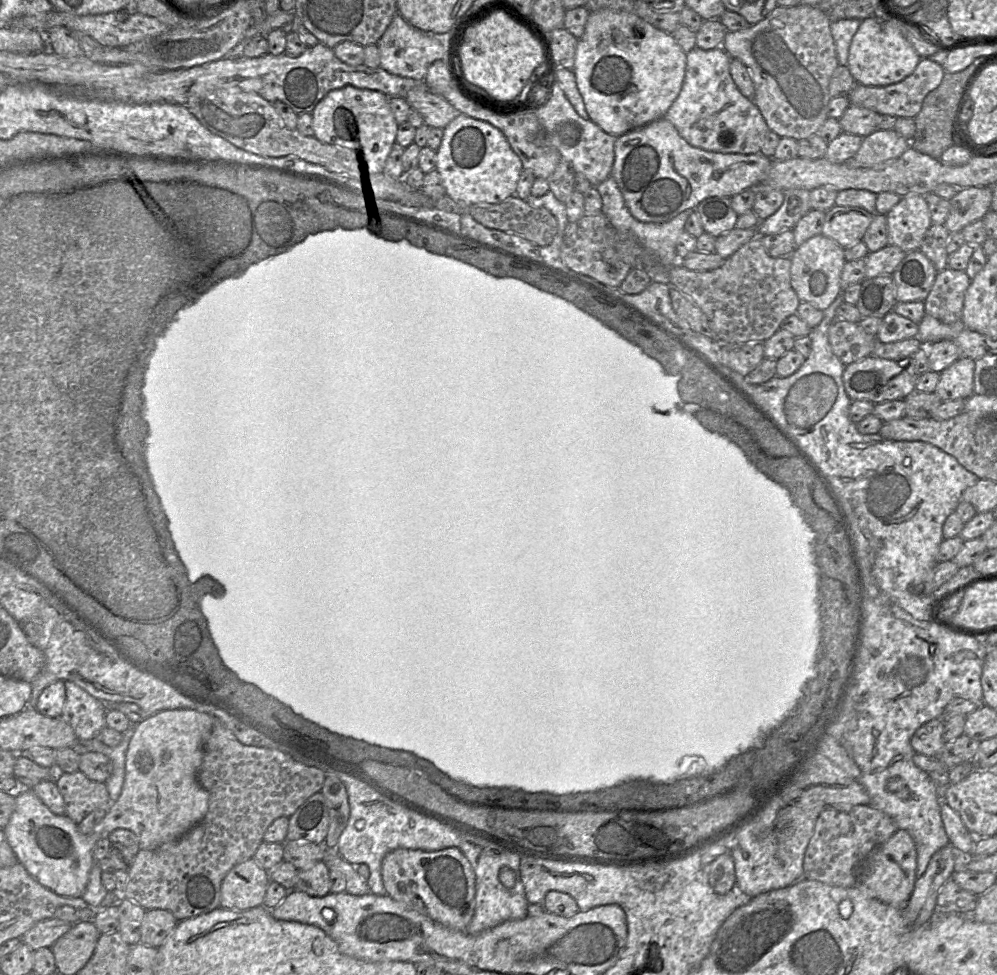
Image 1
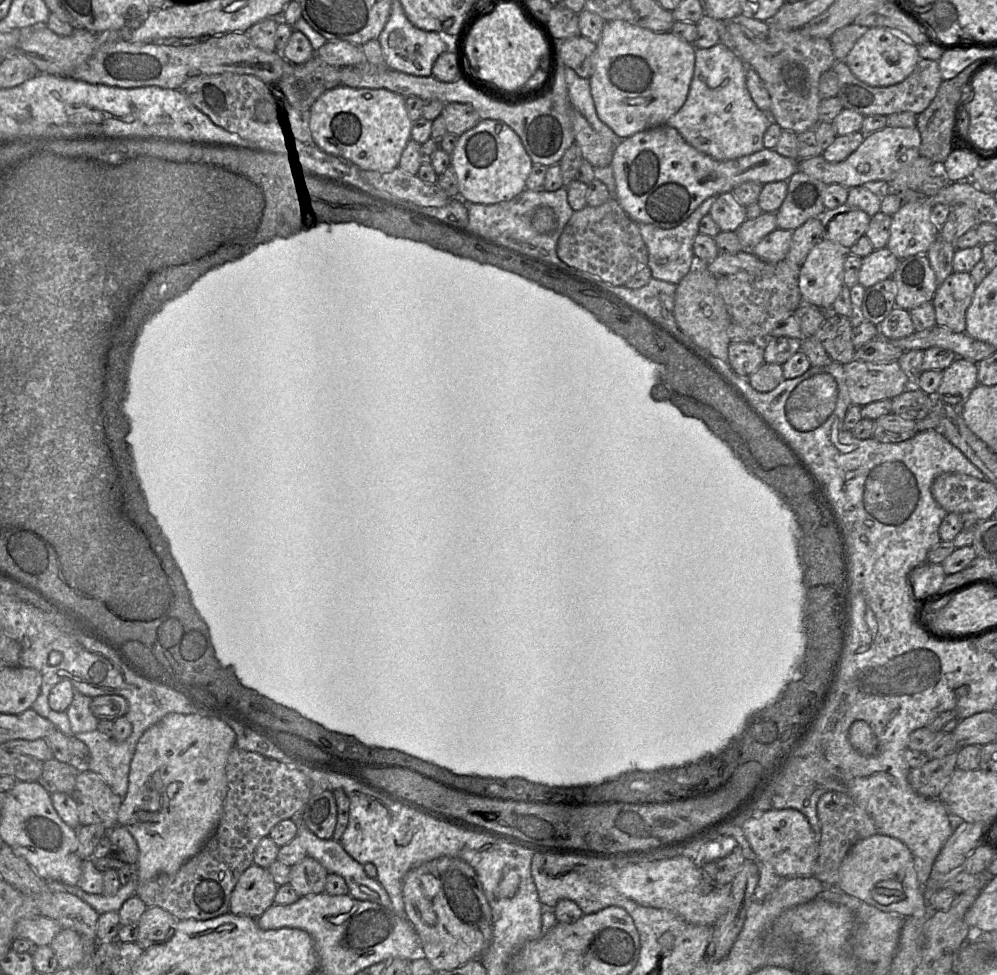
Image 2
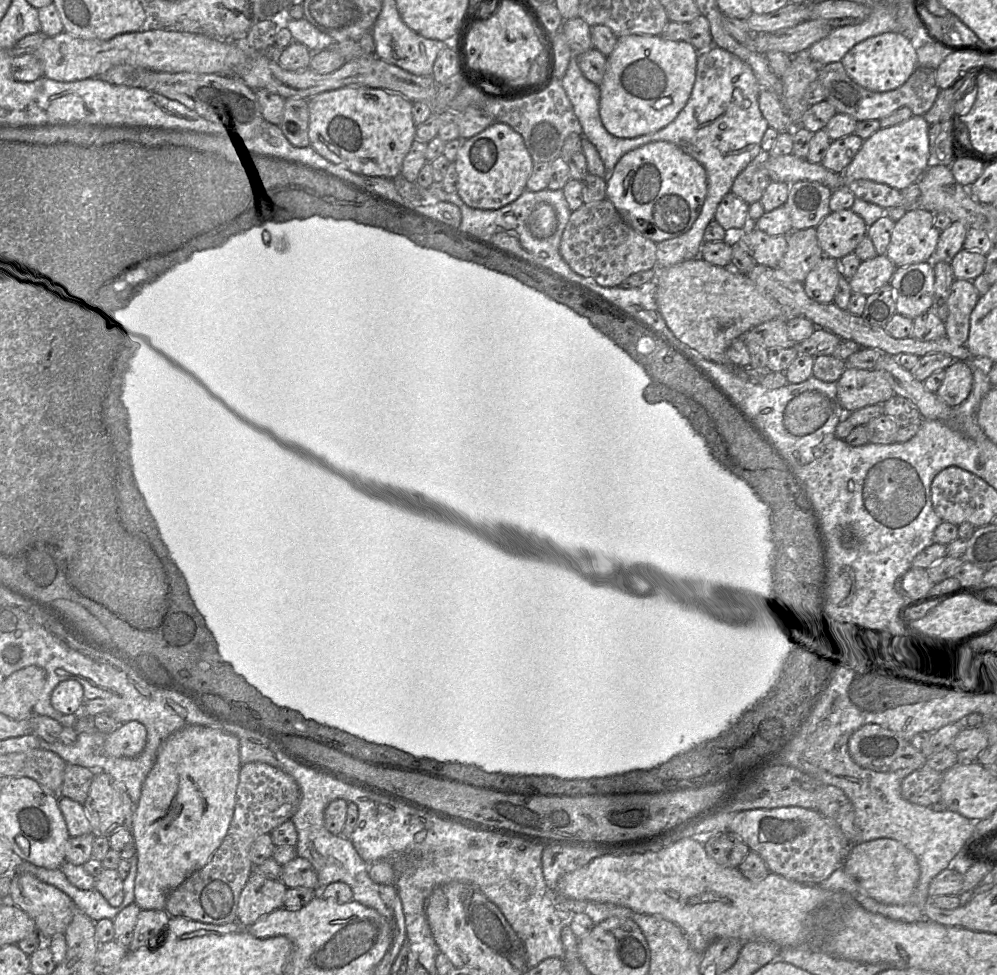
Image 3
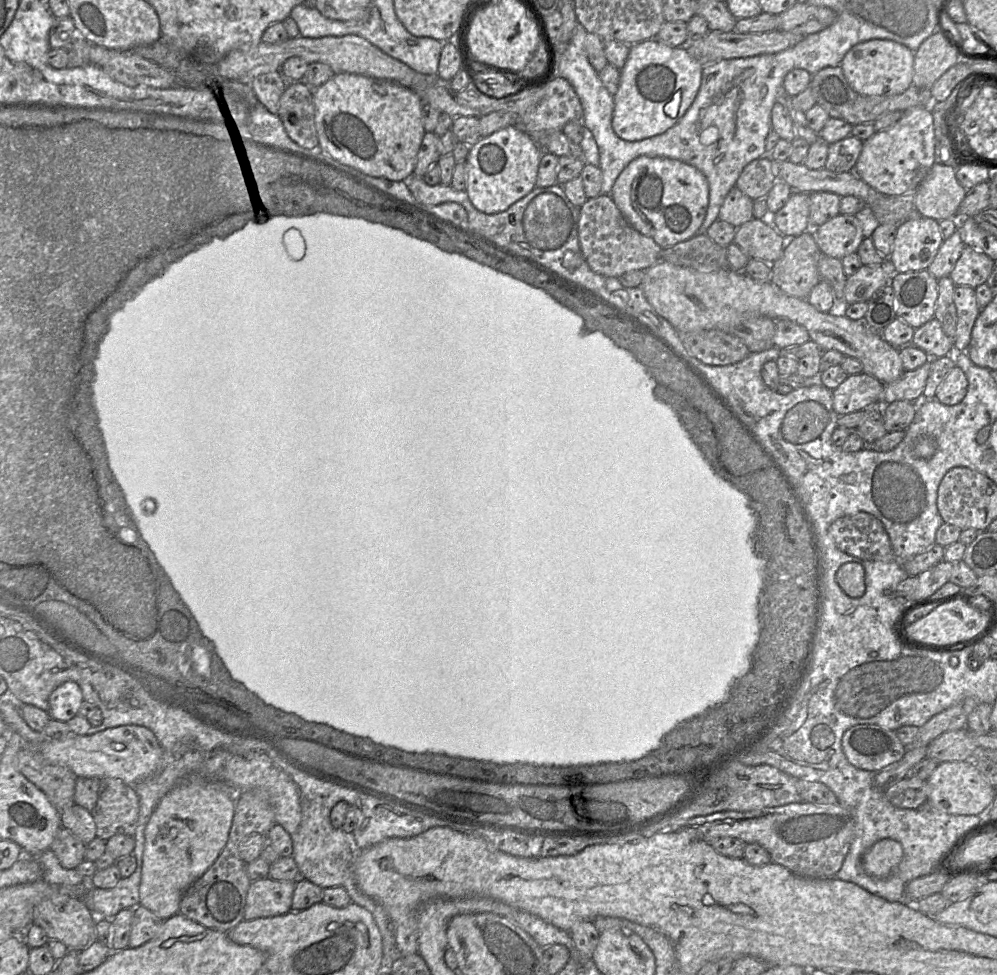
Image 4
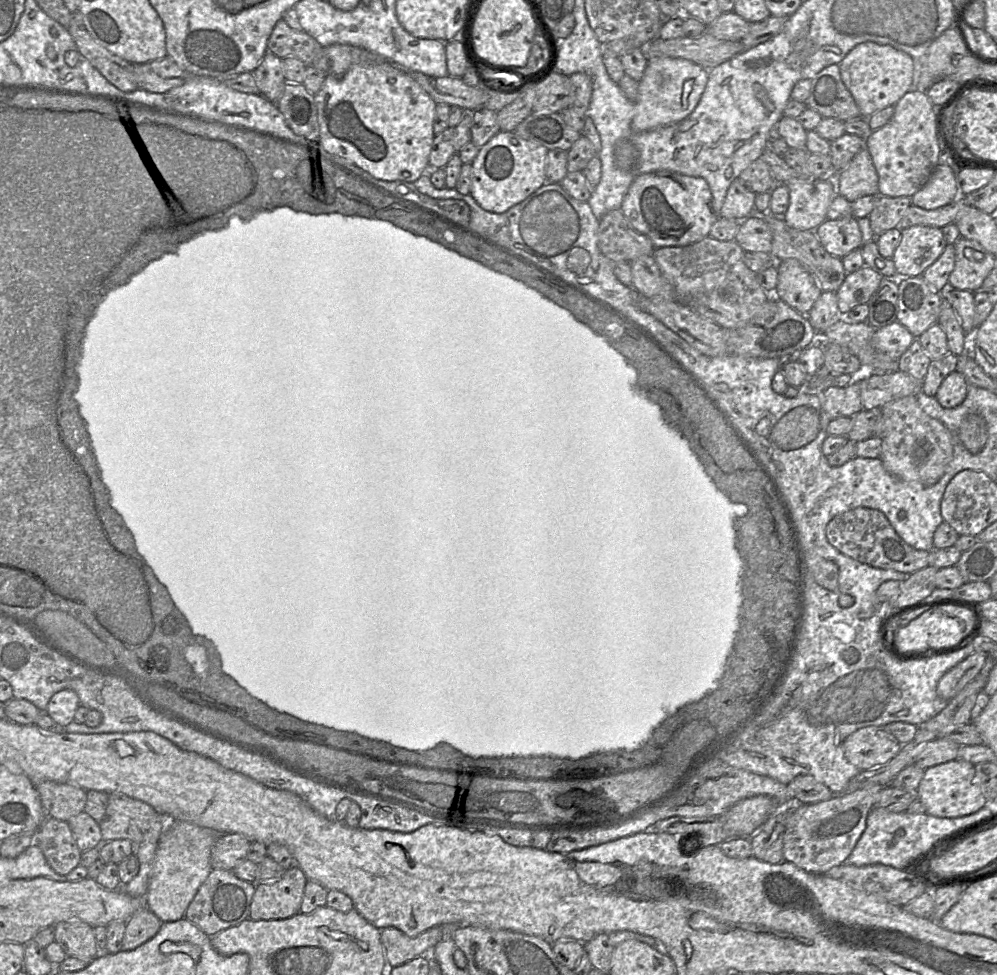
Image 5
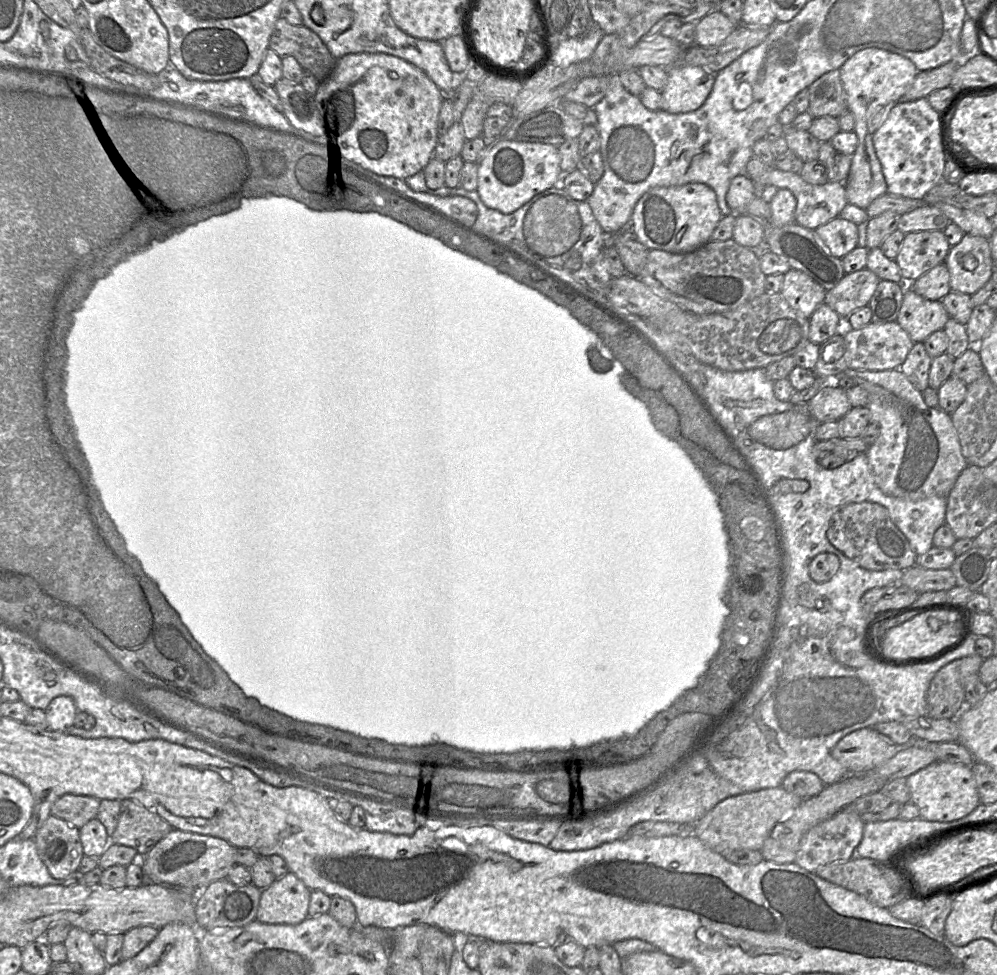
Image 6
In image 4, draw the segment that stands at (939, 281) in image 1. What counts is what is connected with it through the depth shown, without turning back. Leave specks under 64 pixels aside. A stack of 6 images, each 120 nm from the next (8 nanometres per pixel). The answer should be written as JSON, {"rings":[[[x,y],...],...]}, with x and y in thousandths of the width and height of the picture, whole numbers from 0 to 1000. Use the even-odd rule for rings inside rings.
{"rings":[[[958,293],[956,308],[960,321],[956,358],[957,361],[969,361],[976,333],[984,317],[980,311],[978,296],[971,293]]]}

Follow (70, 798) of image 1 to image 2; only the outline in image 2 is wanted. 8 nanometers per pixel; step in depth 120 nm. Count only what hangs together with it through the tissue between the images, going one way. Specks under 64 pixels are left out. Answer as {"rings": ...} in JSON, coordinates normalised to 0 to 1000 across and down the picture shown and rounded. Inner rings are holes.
{"rings":[[[79,792],[71,817],[76,824],[81,847],[101,845],[108,853],[118,846],[118,832],[123,818],[114,814],[96,793]]]}

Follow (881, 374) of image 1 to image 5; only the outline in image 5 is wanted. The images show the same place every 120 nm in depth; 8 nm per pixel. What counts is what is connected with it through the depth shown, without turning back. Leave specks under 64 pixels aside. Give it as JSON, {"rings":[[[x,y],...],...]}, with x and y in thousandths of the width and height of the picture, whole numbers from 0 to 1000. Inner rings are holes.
{"rings":[[[861,388],[848,397],[831,396],[819,405],[835,430],[856,428],[866,419]]]}

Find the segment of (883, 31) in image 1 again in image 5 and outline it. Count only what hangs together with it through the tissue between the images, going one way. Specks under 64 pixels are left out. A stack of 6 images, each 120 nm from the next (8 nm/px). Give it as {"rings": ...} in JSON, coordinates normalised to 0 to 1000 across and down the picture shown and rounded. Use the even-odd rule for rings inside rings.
{"rings":[[[867,43],[858,47],[842,65],[845,84],[856,98],[864,120],[871,121],[883,112],[897,109],[918,87],[920,63],[893,46]]]}

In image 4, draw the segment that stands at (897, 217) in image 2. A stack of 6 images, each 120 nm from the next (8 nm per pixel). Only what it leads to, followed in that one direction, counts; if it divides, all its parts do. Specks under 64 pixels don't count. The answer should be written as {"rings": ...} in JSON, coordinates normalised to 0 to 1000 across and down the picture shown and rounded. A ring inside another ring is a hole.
{"rings":[[[907,225],[900,232],[895,257],[889,270],[894,283],[930,276],[947,245],[938,225]]]}

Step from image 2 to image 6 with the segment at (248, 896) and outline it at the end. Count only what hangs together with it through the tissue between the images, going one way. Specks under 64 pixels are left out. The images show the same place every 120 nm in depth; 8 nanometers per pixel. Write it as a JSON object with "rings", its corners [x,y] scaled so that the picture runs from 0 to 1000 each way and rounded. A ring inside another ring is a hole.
{"rings":[[[292,893],[263,912],[257,944],[299,948],[309,938],[312,913]]]}

